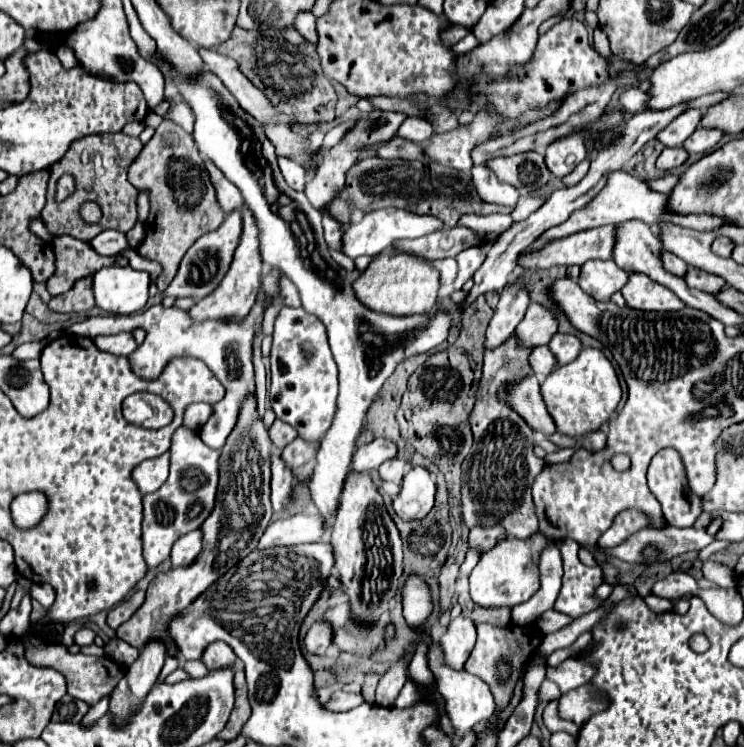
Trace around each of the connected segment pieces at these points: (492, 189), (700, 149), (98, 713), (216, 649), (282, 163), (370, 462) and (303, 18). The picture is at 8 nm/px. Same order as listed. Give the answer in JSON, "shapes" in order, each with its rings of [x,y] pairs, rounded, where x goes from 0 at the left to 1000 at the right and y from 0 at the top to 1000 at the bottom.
{"shapes":[[[[645,221],[642,229],[634,229],[634,240],[648,269],[680,274],[680,277],[691,277],[696,272],[696,264],[699,264],[696,253],[669,242],[664,229],[659,229],[653,221]]],[[[938,170],[933,175],[930,183],[922,186],[919,191],[919,199],[925,205],[952,205],[962,197],[962,191],[968,189],[970,183],[970,175],[968,173],[946,173],[946,170]]],[[[140,933],[134,941],[124,944],[124,946],[121,946],[121,952],[113,957],[113,963],[110,963],[108,968],[121,973],[121,971],[126,971],[126,968],[129,968],[129,965],[142,954],[142,952],[145,952],[145,933]]],[[[285,861],[274,877],[272,877],[272,888],[280,896],[301,896],[301,893],[315,893],[317,890],[317,877],[315,871],[304,863],[304,861]]],[[[374,210],[374,224],[376,224],[376,229],[379,229],[382,242],[384,242],[392,253],[409,256],[411,232],[409,232],[409,226],[406,226],[401,218],[395,218],[395,216],[384,213],[384,210]]],[[[503,588],[495,596],[484,596],[473,612],[473,625],[478,631],[508,628],[511,620],[532,612],[535,601],[524,588]]],[[[403,17],[398,23],[398,39],[419,58],[425,60],[425,23],[419,17]]]]}

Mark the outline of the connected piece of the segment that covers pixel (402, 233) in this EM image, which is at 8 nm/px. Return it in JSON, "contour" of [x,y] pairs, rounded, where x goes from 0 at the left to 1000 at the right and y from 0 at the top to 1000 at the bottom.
{"contour":[[[530,277],[511,280],[511,282],[489,288],[489,293],[481,301],[470,301],[465,307],[465,312],[462,312],[462,336],[460,339],[470,347],[478,347],[484,341],[503,344],[503,341],[513,339],[516,333],[522,333],[535,320],[559,320],[559,317],[575,315],[581,309],[589,309],[594,301],[597,299],[591,293],[581,290],[581,288],[556,288],[556,285],[548,285],[543,280],[530,280]]]}

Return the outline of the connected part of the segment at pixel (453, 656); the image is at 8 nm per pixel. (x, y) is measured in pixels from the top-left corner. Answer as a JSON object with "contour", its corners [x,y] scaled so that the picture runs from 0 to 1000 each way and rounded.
{"contour":[[[613,826],[602,837],[602,845],[591,855],[597,882],[608,896],[624,896],[624,888],[640,861],[640,837],[632,826]]]}

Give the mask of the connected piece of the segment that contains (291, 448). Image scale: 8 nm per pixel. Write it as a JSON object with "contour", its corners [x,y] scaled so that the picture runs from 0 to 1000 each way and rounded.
{"contour":[[[398,585],[390,596],[382,598],[379,614],[387,620],[387,625],[401,628],[403,622],[409,622],[409,620],[414,620],[417,614],[425,612],[427,598],[430,598],[430,593],[422,593],[422,596],[419,596],[419,593],[414,593],[411,588],[401,588],[401,585]]]}

